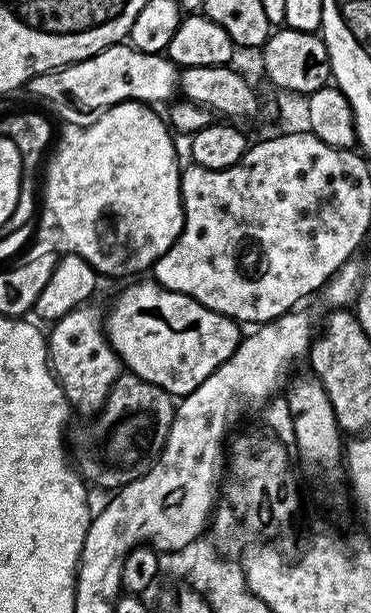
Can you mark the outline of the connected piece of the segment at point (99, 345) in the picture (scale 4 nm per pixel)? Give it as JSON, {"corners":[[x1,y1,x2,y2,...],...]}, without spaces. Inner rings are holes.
{"corners":[[95,304,78,306,73,312,57,319,50,330,46,335,47,358,51,361,51,371,65,392,68,407,74,413,76,410,79,414,87,414,83,416,98,414,113,384,125,370,107,339,104,311,99,311]]}

